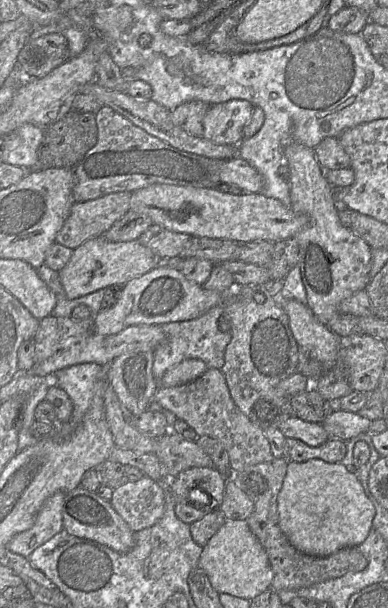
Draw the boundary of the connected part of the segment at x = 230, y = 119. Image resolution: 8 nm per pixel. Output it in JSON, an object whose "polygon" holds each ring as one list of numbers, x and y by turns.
{"polygon":[[244,99,211,105,203,118,203,137,215,144,238,145,253,107]]}

